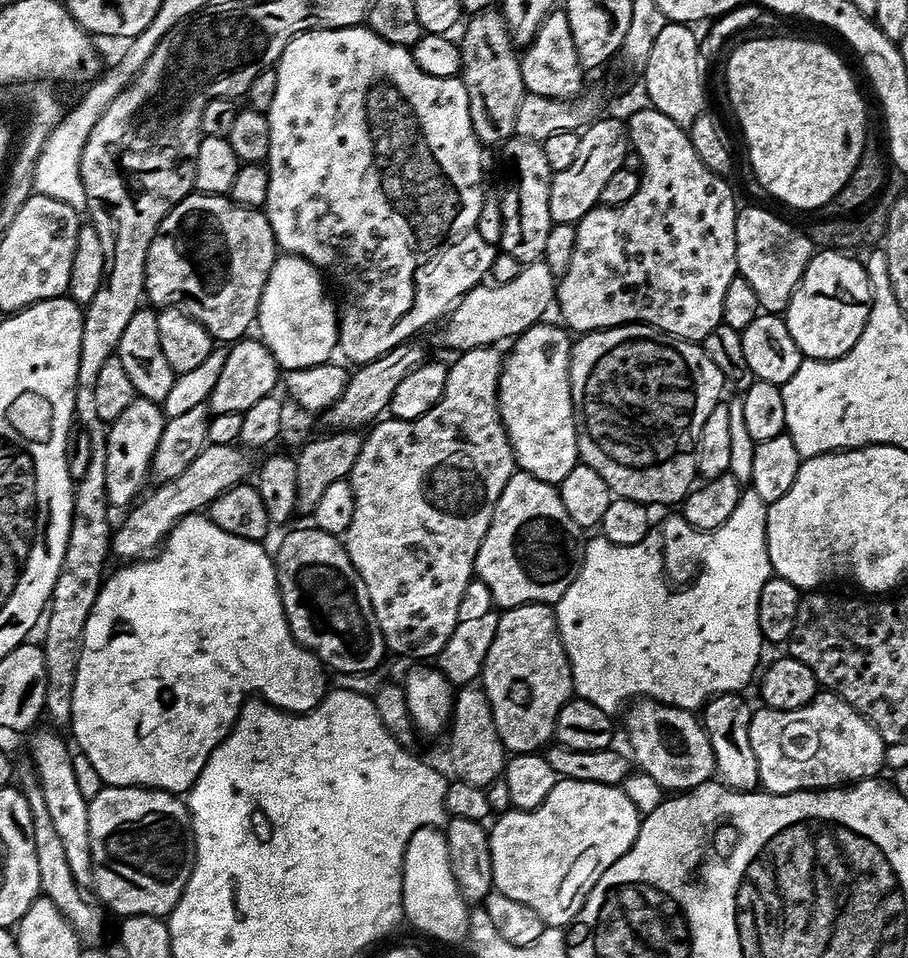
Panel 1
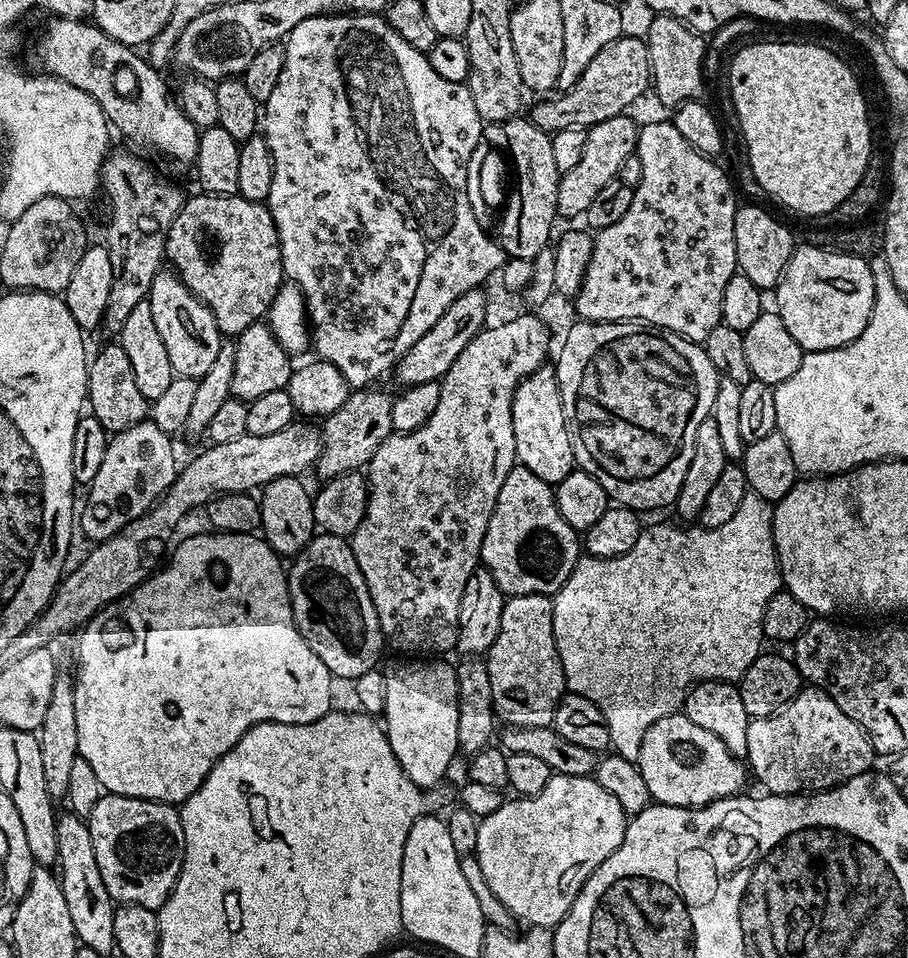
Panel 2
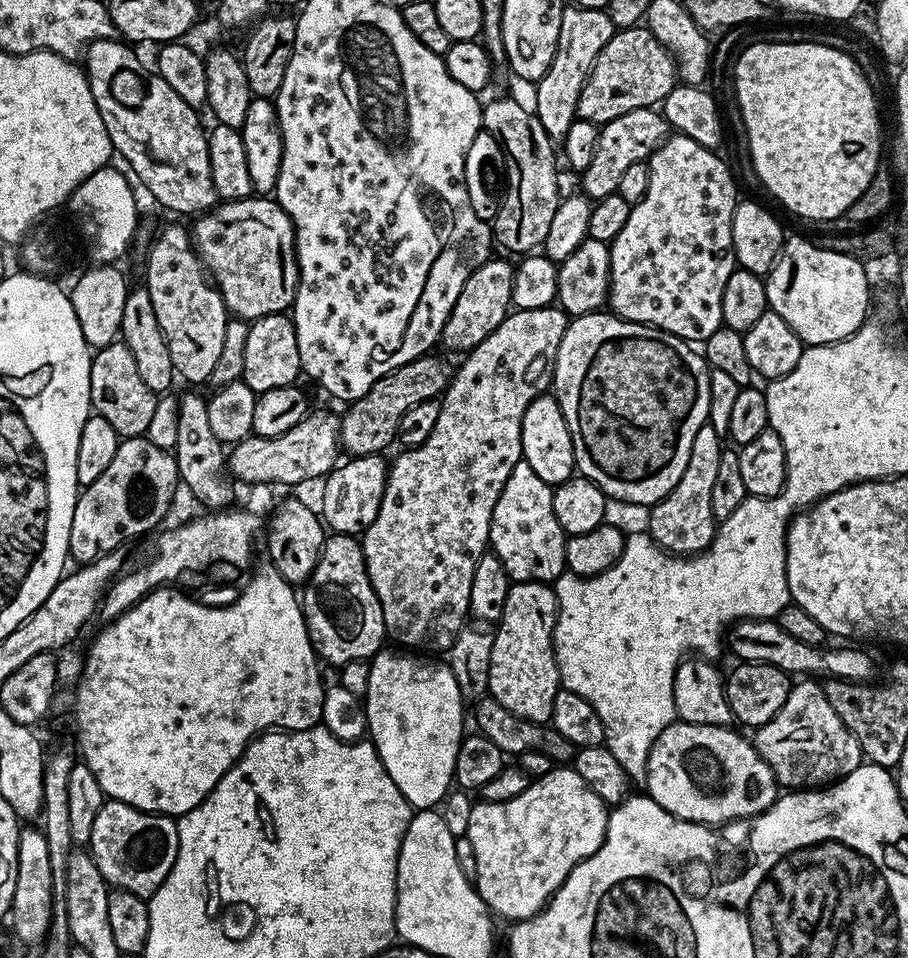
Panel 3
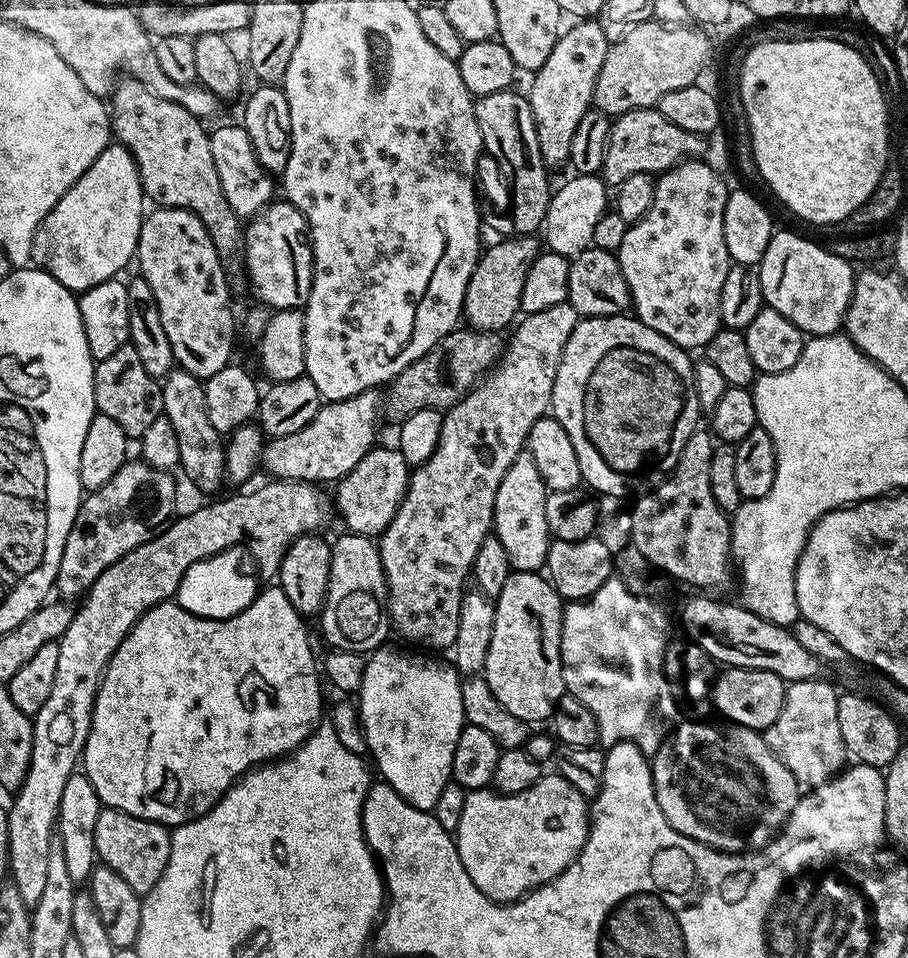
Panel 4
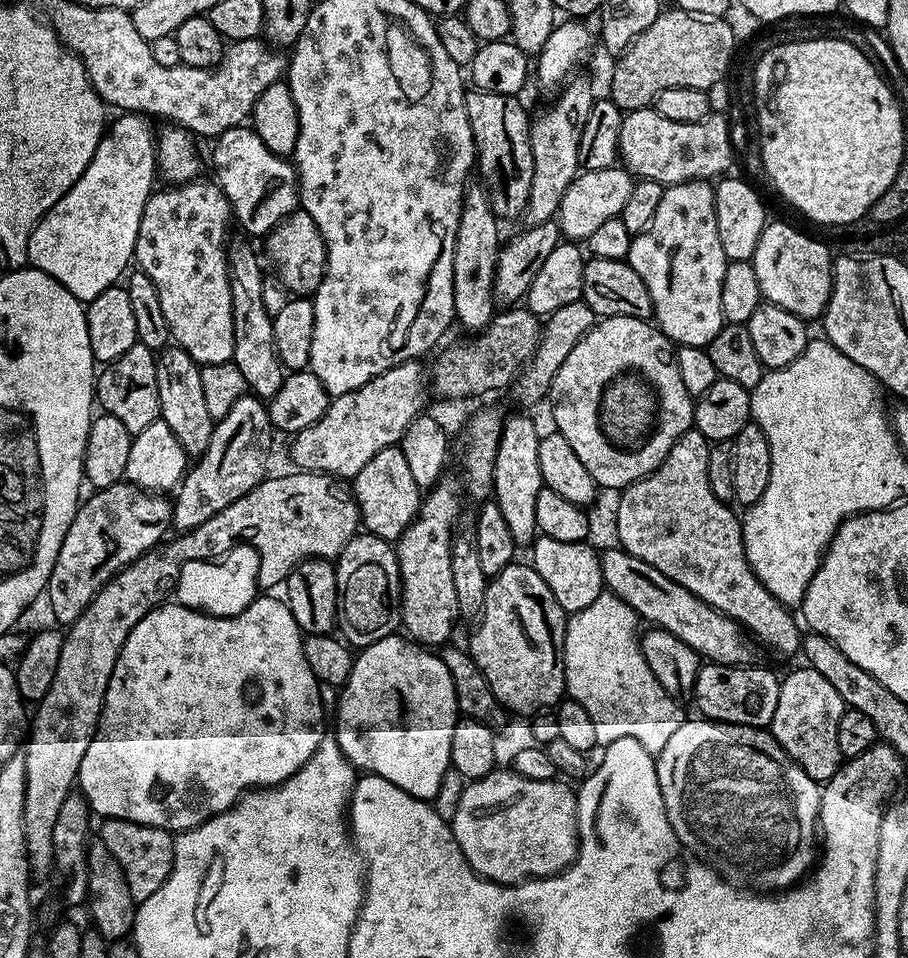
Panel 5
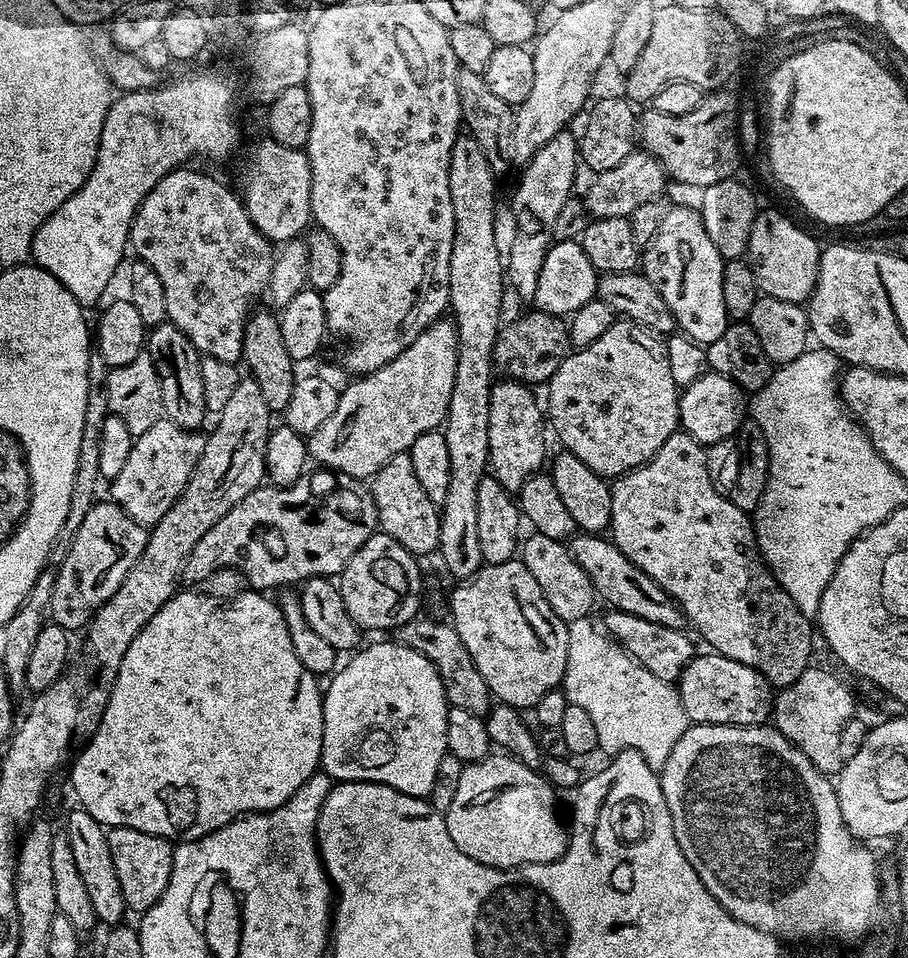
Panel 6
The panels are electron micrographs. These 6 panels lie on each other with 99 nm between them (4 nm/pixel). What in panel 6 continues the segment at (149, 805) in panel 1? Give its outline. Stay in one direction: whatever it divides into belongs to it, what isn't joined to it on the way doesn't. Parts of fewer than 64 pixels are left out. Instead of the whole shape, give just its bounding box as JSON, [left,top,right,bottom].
[107,828,173,914]

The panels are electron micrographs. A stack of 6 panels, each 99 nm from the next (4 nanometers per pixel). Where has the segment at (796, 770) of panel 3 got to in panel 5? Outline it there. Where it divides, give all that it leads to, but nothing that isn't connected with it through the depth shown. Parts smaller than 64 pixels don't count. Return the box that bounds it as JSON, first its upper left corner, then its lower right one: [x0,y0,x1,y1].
[770,666,846,782]

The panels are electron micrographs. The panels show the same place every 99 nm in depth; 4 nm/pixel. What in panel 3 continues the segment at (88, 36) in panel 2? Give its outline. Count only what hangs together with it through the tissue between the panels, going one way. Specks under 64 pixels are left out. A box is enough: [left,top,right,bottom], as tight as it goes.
[82,39,218,218]

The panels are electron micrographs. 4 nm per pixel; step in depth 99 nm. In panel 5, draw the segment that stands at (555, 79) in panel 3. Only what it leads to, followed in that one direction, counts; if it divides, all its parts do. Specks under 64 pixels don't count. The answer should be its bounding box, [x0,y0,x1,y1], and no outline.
[522,74,594,225]

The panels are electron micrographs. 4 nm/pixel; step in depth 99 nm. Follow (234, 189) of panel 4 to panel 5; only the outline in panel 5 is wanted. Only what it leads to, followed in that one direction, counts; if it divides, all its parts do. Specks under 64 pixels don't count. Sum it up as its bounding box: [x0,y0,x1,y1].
[212,126,300,238]

